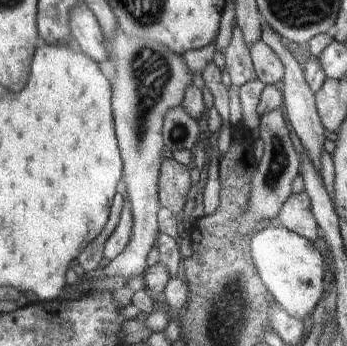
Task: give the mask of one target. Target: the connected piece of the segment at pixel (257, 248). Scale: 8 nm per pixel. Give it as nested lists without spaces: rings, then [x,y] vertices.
[[[277,221],[256,233],[250,241],[250,252],[263,283],[277,303],[293,319],[304,322],[313,313],[324,292],[326,263],[316,245]]]

